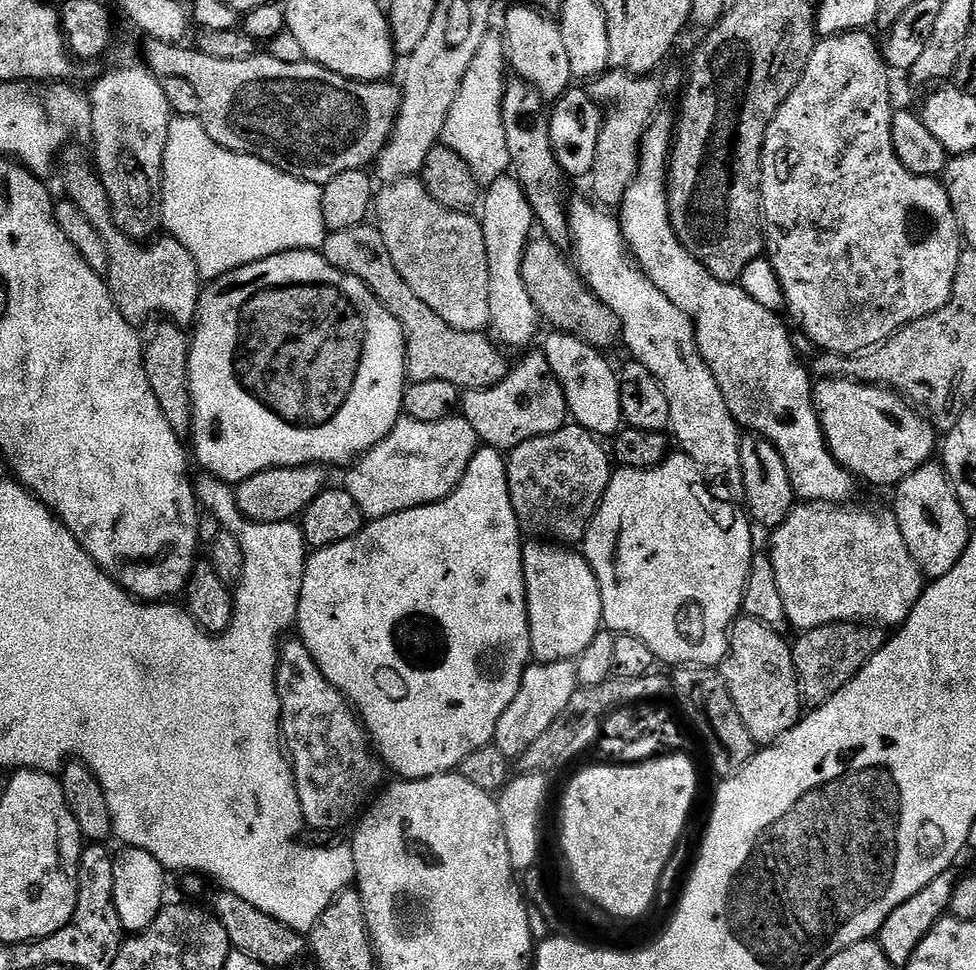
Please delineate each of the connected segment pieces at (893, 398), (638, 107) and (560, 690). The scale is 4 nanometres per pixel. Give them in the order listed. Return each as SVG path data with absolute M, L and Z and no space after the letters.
M832 378L819 379L813 391L826 445L835 460L860 480L894 488L933 459L938 448L937 429L927 417L914 412L902 394L881 385Z
M611 69L589 83L589 91L602 104L613 104L603 119L596 146L590 182L601 205L619 207L627 190L638 175L640 144L652 121L659 113L662 86L654 76L643 76Z
M571 660L554 662L553 664L529 663L522 678L522 686L518 694L514 694L514 702L506 706L506 714L498 718L498 730L494 743L502 754L510 758L519 758L566 710L570 698L577 690L576 665Z

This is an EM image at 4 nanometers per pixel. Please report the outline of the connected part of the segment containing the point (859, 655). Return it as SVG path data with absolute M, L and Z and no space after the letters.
M838 623L803 631L792 646L792 661L800 683L800 695L808 706L825 704L850 682L887 645L886 633L874 624Z

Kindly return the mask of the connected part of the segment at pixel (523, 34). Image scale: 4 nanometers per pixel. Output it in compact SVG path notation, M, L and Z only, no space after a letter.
M519 4L505 14L502 36L505 40L508 62L515 75L537 89L547 101L554 102L571 87L574 79L570 61L560 25L555 19L535 7Z

